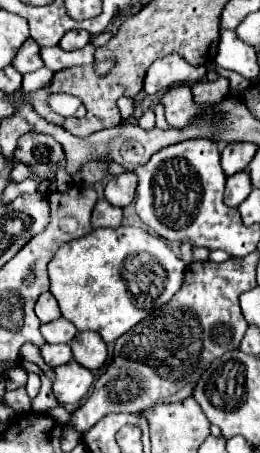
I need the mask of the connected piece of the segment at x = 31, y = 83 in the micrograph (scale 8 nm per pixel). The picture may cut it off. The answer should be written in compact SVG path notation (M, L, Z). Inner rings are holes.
M40 68L36 72L30 72L30 74L24 74L22 76L22 92L34 92L34 90L40 90L40 88L46 88L52 80L52 70L48 68Z

